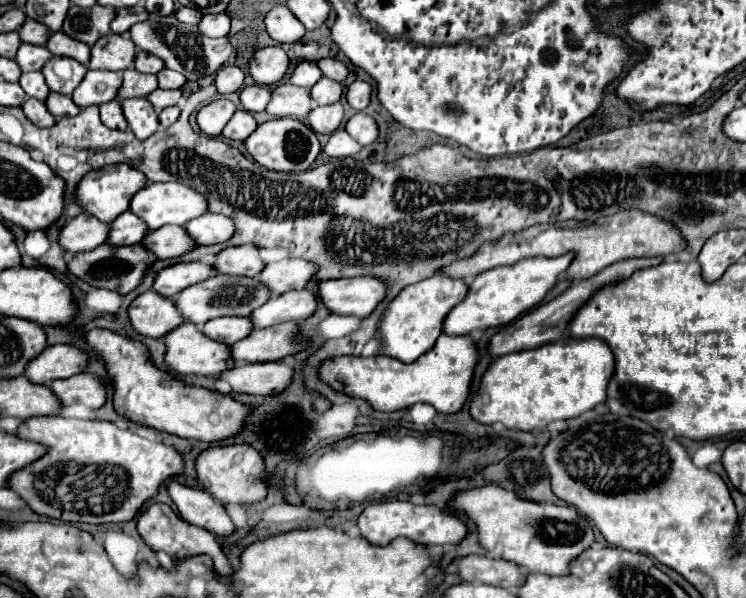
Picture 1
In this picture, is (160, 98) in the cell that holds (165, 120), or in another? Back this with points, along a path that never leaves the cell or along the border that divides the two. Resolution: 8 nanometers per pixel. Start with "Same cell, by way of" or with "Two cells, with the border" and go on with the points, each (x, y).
Two cells, with the border (159, 113), (168, 106), (180, 105)

